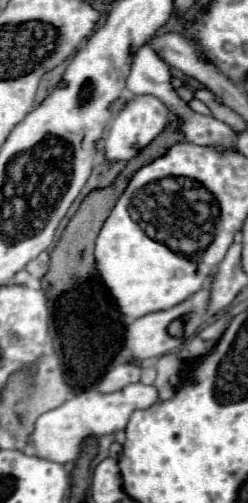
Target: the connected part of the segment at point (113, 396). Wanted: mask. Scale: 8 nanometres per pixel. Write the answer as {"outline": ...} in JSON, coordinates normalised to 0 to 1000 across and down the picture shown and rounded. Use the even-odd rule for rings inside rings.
{"outline":[[[536,761],[496,769],[488,777],[464,781],[399,781],[383,773],[335,777],[319,785],[302,785],[294,793],[278,793],[270,801],[254,801],[230,813],[206,813],[190,821],[173,821],[149,837],[141,837],[141,853],[117,865],[117,885],[141,893],[141,905],[165,913],[206,913],[214,920],[278,920],[302,917],[310,905],[327,901],[327,881],[343,869],[375,865],[431,865],[431,861],[464,861],[480,853],[504,853],[520,825],[552,813],[601,813],[617,801],[641,797],[641,781],[625,765],[577,765],[577,761]]]}

